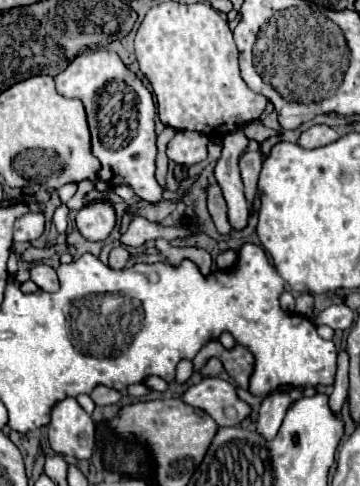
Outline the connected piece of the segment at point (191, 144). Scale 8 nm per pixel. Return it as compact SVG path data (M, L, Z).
M178 131L174 139L168 143L168 159L182 163L182 165L194 165L206 159L206 145L208 137L194 131Z

